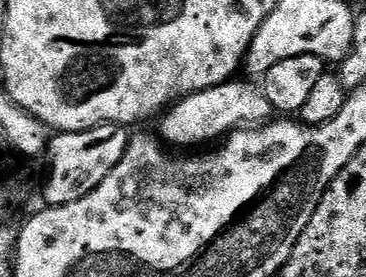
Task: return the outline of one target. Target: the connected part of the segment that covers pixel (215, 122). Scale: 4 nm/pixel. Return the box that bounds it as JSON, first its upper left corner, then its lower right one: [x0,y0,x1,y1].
[161,79,272,147]

